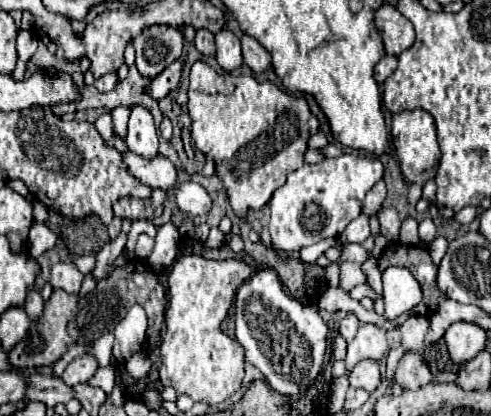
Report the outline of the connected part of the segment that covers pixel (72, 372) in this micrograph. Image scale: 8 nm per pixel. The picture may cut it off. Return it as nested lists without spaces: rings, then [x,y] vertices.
[[[84,354],[84,356],[80,356],[80,358],[76,358],[76,360],[72,360],[72,362],[68,364],[68,368],[66,368],[64,374],[62,374],[62,380],[64,380],[68,386],[82,384],[82,382],[86,382],[88,378],[94,376],[96,368],[98,368],[98,362],[94,360],[94,356]]]

